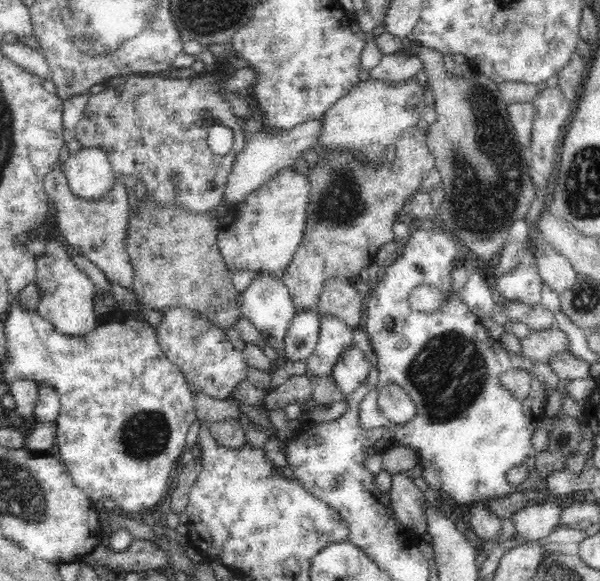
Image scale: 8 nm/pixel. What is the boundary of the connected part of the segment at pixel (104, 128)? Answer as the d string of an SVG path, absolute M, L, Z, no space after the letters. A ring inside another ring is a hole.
M251 65L236 70L234 76L224 81L206 73L191 79L128 75L124 84L89 95L76 125L75 138L81 148L103 149L115 174L132 174L137 176L136 180L142 180L145 194L157 204L178 200L192 212L208 212L223 200L236 155L246 144L244 128L218 86L236 95L238 90L245 91L252 86L257 76ZM216 124L233 130L234 144L228 154L214 154L208 146L209 128ZM172 174L180 176L176 186L170 180Z

